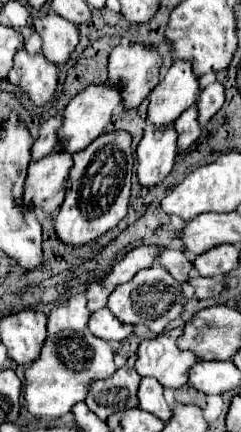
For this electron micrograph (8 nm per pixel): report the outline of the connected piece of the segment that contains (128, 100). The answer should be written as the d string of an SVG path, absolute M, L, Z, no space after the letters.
M119 44L109 56L109 80L121 82L125 108L139 106L159 84L163 58L149 44Z

